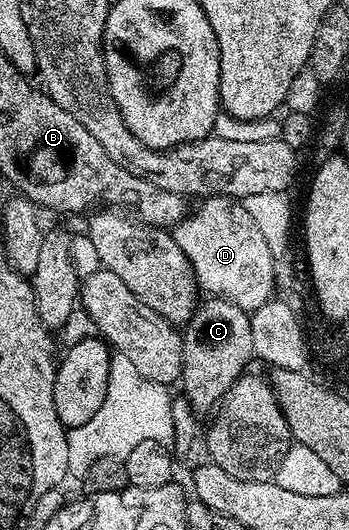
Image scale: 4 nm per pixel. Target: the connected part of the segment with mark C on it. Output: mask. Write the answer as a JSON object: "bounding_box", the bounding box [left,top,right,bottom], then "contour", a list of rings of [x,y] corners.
{"bounding_box":[179,298,254,413],"contour":[[[205,298],[200,301],[196,312],[184,325],[182,350],[183,362],[182,372],[179,379],[184,399],[189,401],[189,407],[194,413],[212,413],[216,409],[219,401],[231,390],[233,383],[246,371],[249,360],[254,359],[253,343],[251,342],[251,322],[250,313],[244,308],[235,306],[235,302],[220,298]]]}

